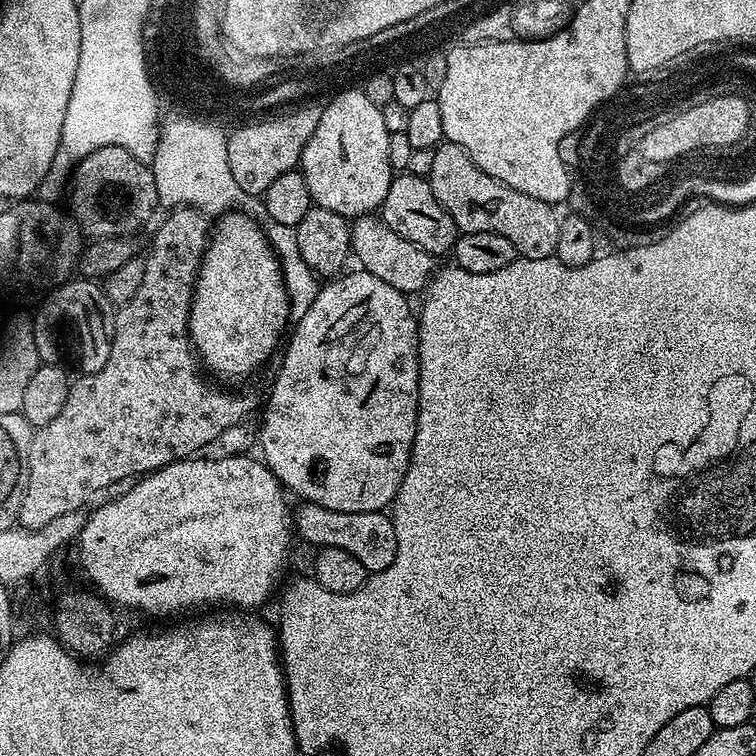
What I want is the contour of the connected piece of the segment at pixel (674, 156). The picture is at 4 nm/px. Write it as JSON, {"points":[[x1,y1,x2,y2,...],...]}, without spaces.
{"points":[[716,100,711,104,700,105,700,108,650,130,650,134,642,138,638,150,643,157,668,166,672,164,671,160,680,160,691,152,700,152,703,148,716,150,727,146,730,140,736,139,743,132,746,120,747,113,744,103,740,103,740,100]]}

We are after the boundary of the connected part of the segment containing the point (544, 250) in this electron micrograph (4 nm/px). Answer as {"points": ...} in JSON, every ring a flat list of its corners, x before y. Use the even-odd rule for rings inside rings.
{"points":[[447,142,437,144,426,179,434,190,434,198,438,198,446,214,454,218,461,233,502,234,502,238,514,242,517,253,525,260,546,258,555,253,561,213,556,213,559,211,551,204,530,198,530,194,522,194,498,178,490,178,490,174,480,169,470,154,462,150,462,146]]}

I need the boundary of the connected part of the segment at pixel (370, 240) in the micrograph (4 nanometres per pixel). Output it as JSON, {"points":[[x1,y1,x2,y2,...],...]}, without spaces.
{"points":[[376,214,357,216,351,221,351,255,363,271,374,274,374,278,382,279,387,285,407,296,419,293,427,287,437,271,437,257,431,256,426,250,414,246,414,242,406,242,402,234,390,230,383,219]]}

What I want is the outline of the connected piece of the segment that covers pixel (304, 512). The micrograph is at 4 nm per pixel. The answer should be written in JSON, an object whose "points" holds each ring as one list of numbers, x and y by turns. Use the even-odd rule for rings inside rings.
{"points":[[307,502,297,505,292,512,292,522,299,539,301,536,306,543,316,544,317,549,346,550,346,554,354,554,370,574,386,570,386,566,394,562,394,554,398,554,398,537,394,535,394,522,387,511,350,514,342,510,326,510,326,506]]}

